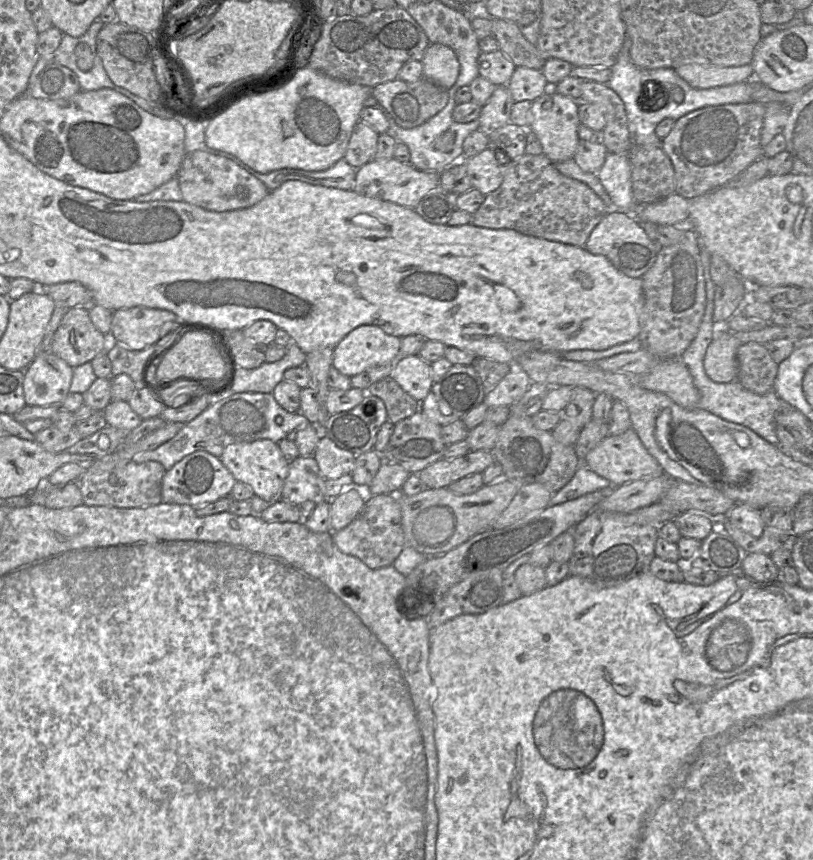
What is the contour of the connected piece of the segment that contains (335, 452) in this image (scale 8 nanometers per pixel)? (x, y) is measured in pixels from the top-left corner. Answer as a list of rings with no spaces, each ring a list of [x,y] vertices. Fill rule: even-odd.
[[[326,435],[321,436],[312,456],[316,460],[321,475],[325,480],[351,474],[354,469],[354,455],[338,447]]]

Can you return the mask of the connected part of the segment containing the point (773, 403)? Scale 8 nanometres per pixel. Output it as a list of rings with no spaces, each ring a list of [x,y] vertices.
[[[704,273],[706,286],[706,308],[699,326],[698,333],[688,348],[680,356],[680,360],[688,367],[694,385],[699,392],[698,408],[706,410],[724,420],[748,427],[767,442],[777,445],[778,438],[775,431],[775,417],[785,407],[789,406],[782,401],[774,390],[764,394],[757,395],[745,389],[737,380],[730,383],[716,383],[706,374],[703,366],[706,350],[713,339],[713,311],[714,300],[708,299],[708,285]]]

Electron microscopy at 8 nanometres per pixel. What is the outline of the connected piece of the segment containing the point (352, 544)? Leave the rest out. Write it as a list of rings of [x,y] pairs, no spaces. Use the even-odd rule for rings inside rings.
[[[399,494],[373,495],[345,528],[332,531],[338,549],[360,559],[371,569],[390,566],[405,547]]]

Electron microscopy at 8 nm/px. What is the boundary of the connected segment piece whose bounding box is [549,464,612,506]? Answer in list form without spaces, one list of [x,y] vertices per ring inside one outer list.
[[[581,464],[577,468],[573,478],[559,491],[552,494],[549,506],[562,504],[609,486],[612,486],[609,480],[599,476],[584,464]]]

